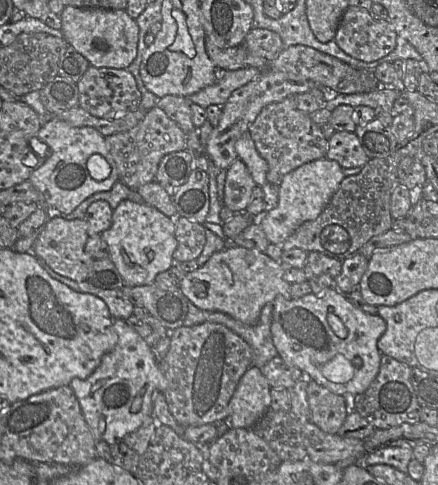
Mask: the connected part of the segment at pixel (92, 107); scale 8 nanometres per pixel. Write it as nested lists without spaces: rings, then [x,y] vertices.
[[[90,65],[76,84],[79,90],[79,106],[94,116],[115,119],[140,109],[142,94],[128,69]]]

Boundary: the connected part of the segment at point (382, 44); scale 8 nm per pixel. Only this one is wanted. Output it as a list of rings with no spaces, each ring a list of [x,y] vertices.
[[[349,6],[334,40],[353,58],[373,62],[395,50],[398,35],[389,20],[376,18],[366,9]]]

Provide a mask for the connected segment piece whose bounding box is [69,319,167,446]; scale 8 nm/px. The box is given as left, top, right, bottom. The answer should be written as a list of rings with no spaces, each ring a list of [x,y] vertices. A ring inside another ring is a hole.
[[[114,319],[113,326],[118,335],[115,347],[104,355],[89,377],[74,378],[69,384],[95,442],[103,440],[109,446],[123,441],[147,417],[153,416],[153,394],[155,391],[164,393],[167,387],[167,379],[154,349],[124,319]]]

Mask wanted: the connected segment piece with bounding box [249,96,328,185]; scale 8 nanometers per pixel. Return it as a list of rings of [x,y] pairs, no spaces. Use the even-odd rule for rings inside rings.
[[[295,96],[267,105],[250,125],[259,154],[268,164],[267,181],[280,185],[285,175],[308,162],[326,158],[328,140],[310,115],[298,109]]]

